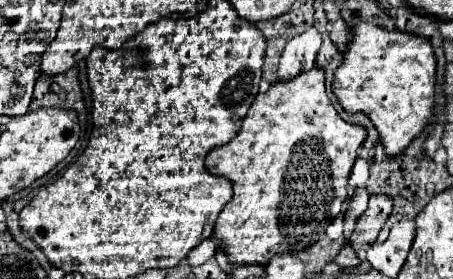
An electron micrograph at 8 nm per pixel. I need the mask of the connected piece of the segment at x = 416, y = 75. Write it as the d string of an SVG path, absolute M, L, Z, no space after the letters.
M372 24L352 28L354 36L348 42L342 66L334 76L334 94L342 108L350 114L366 112L374 122L386 156L402 154L410 142L426 128L434 112L436 58L432 46L422 36L412 36L400 30L386 30Z

